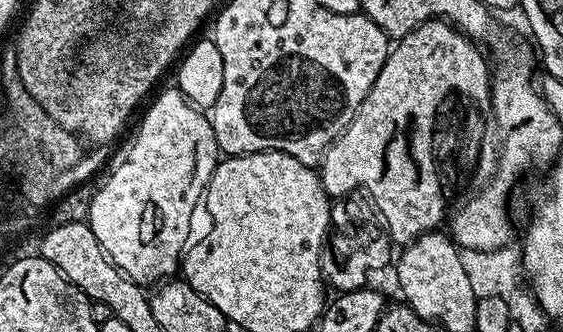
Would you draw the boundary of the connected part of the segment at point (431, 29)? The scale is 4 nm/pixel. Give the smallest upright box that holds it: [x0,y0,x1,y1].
[320,20,492,246]

